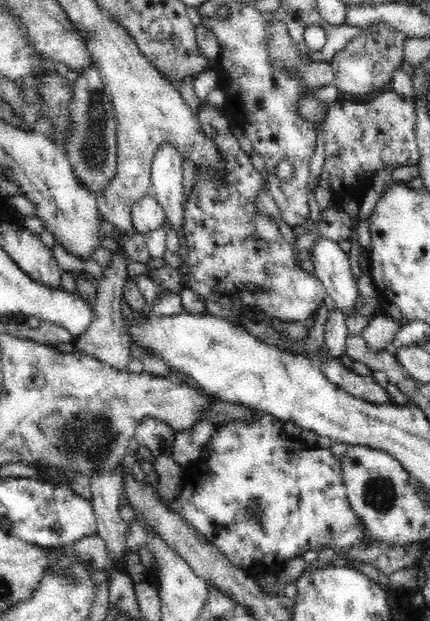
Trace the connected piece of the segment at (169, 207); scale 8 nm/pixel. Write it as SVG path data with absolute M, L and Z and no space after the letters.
M163 143L151 163L151 194L165 212L166 221L179 231L184 229L183 158L171 143Z

